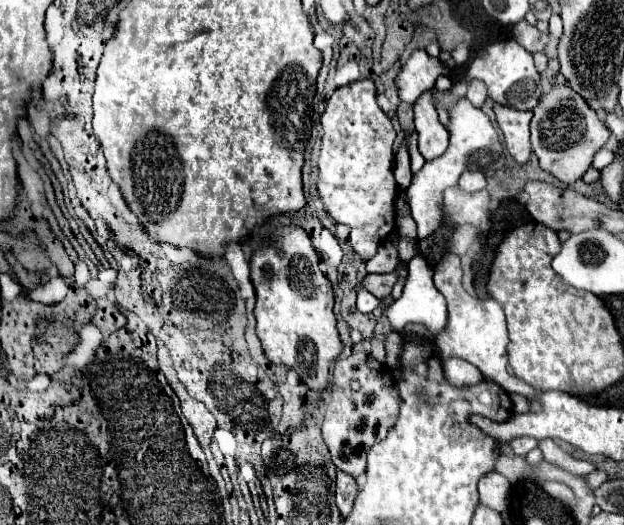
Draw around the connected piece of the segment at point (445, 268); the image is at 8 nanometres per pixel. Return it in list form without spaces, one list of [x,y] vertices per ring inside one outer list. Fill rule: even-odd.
[[[447,252],[441,262],[435,266],[433,272],[433,282],[437,286],[437,290],[445,296],[447,300],[447,324],[445,330],[441,330],[441,334],[435,338],[435,346],[441,354],[443,360],[447,358],[463,358],[467,362],[471,362],[473,366],[477,366],[485,380],[491,380],[495,384],[499,384],[505,392],[515,392],[521,394],[525,398],[537,398],[537,394],[541,394],[539,390],[533,390],[533,386],[529,386],[527,382],[521,382],[519,378],[511,376],[507,372],[507,326],[505,326],[505,314],[503,308],[493,302],[493,298],[487,300],[479,300],[479,298],[471,298],[462,286],[463,272],[460,257],[453,252]]]

